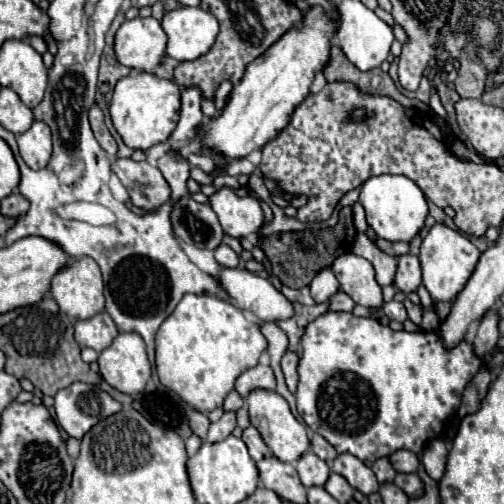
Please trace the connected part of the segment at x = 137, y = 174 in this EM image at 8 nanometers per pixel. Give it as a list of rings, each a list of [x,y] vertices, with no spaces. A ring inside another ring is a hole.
[[[119,158],[113,162],[113,172],[129,190],[133,206],[147,214],[153,214],[161,204],[171,198],[171,188],[167,180],[161,176],[159,168],[153,168],[147,162]],[[135,184],[139,184],[139,188],[135,188]]]

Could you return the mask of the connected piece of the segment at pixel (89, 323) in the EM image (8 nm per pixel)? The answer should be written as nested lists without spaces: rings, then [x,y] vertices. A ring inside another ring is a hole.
[[[99,312],[89,320],[75,322],[75,340],[81,348],[93,348],[101,352],[113,342],[117,334],[119,330],[115,328],[115,322],[111,320],[111,316],[107,316],[107,312]]]

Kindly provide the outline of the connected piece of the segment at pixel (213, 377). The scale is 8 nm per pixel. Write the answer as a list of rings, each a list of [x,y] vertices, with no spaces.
[[[187,294],[175,306],[171,316],[159,326],[155,336],[155,370],[159,382],[173,390],[183,402],[187,402],[193,410],[209,414],[211,410],[223,406],[225,396],[233,390],[237,376],[251,366],[257,364],[261,352],[267,348],[265,336],[259,332],[255,322],[245,320],[241,310],[237,310],[231,302],[219,300],[211,294]]]

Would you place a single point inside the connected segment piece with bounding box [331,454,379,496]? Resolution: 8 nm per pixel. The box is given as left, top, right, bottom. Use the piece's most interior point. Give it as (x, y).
(362, 478)

